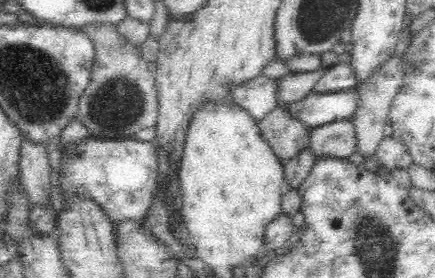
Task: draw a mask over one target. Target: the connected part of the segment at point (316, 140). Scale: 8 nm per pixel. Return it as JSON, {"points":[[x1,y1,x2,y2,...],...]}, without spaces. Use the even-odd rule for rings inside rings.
{"points":[[338,120,328,125,311,127,310,145,315,157,332,155,332,157,348,158,359,148,354,122]]}

